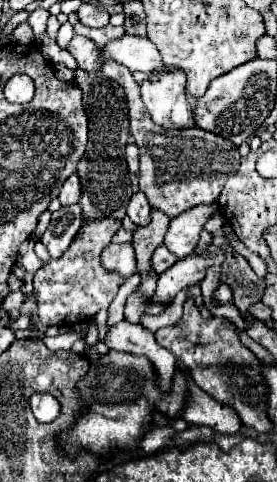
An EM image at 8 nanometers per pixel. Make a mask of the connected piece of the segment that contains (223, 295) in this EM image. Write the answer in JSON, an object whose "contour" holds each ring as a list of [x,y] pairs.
{"contour":[[[220,282],[218,288],[212,292],[210,296],[214,302],[218,302],[220,306],[222,304],[228,304],[228,302],[234,302],[234,294],[232,294],[232,288],[226,284],[226,282]]]}

